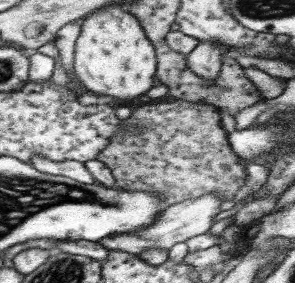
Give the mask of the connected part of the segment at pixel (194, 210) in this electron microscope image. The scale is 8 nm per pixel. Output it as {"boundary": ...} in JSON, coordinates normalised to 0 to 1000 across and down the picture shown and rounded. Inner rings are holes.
{"boundary":[[[695,682],[658,703],[627,703],[624,710],[593,717],[580,728],[559,728],[556,739],[525,767],[522,788],[508,788],[508,802],[475,816],[441,823],[403,823],[336,845],[332,866],[359,880],[424,887],[434,898],[464,901],[488,880],[576,880],[590,859],[631,852],[651,834],[685,830],[698,823],[715,795],[756,763],[739,749],[739,724],[759,710],[759,696],[742,696],[736,682]]]}

